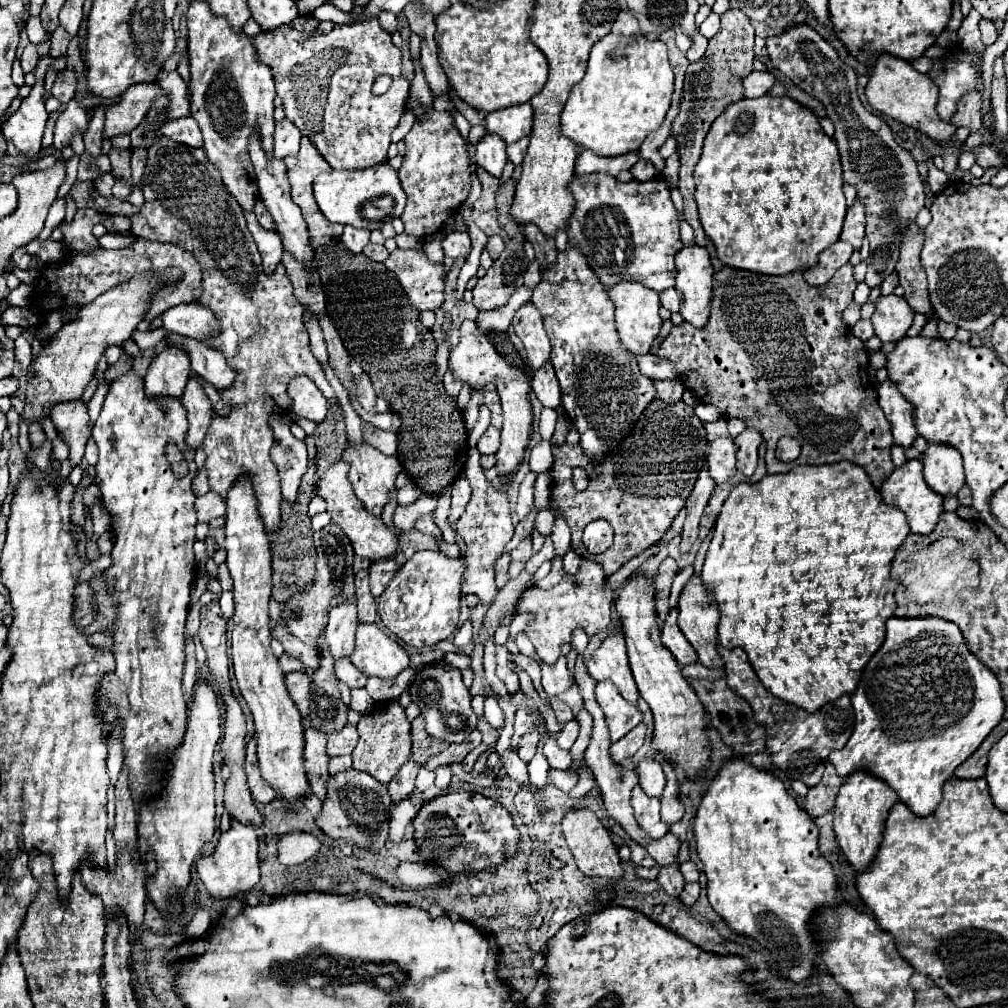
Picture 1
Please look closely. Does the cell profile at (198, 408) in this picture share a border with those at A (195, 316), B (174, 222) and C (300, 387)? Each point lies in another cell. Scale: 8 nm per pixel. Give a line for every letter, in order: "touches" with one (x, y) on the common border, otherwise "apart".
A: apart
B: touches (208, 426)
C: apart

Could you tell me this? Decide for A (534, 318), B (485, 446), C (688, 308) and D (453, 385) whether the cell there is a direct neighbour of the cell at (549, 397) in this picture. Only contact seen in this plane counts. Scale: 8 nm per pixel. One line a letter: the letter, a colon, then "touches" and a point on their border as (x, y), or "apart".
A: touches (541, 366)
B: apart
C: apart
D: apart

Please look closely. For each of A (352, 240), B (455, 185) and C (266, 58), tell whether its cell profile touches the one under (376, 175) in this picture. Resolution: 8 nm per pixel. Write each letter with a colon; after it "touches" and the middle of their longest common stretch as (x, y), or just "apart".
A: touches (358, 227)
B: touches (403, 191)
C: touches (361, 168)

